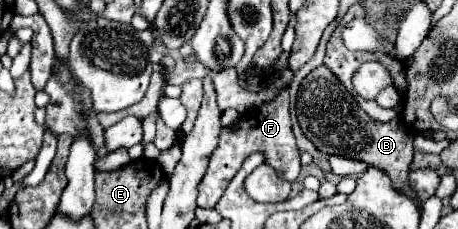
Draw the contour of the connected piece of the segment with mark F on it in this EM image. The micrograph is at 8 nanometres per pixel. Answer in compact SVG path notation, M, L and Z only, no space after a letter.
M287 88L275 100L257 106L257 112L245 114L237 124L227 126L227 128L221 130L219 144L213 150L213 154L209 158L207 172L205 172L205 176L203 176L203 180L199 182L199 188L197 188L199 190L199 202L197 204L203 206L203 208L213 208L219 202L221 194L225 192L227 182L231 182L231 178L239 172L243 160L251 152L257 152L257 150L263 150L265 164L275 168L279 178L283 178L287 182L297 180L297 176L299 176L299 148L297 148L295 136L293 136L290 118L290 96Z

